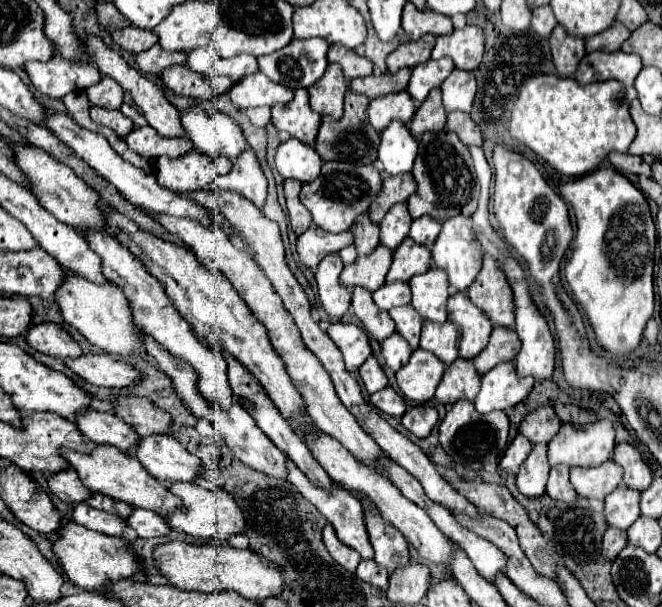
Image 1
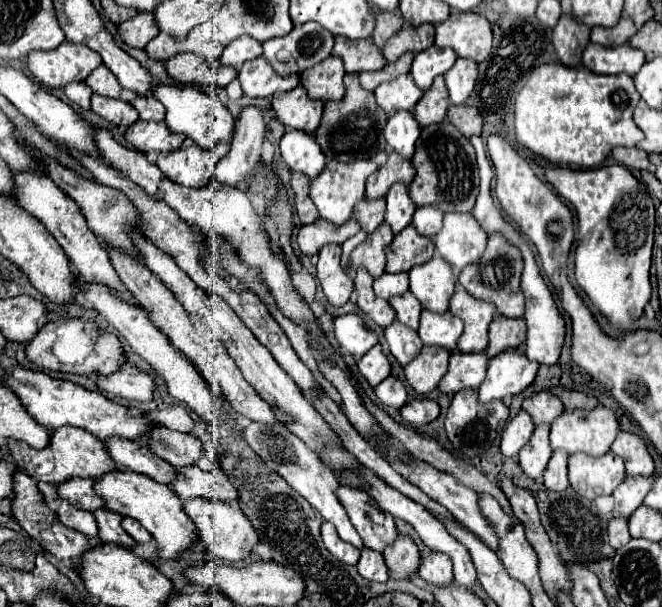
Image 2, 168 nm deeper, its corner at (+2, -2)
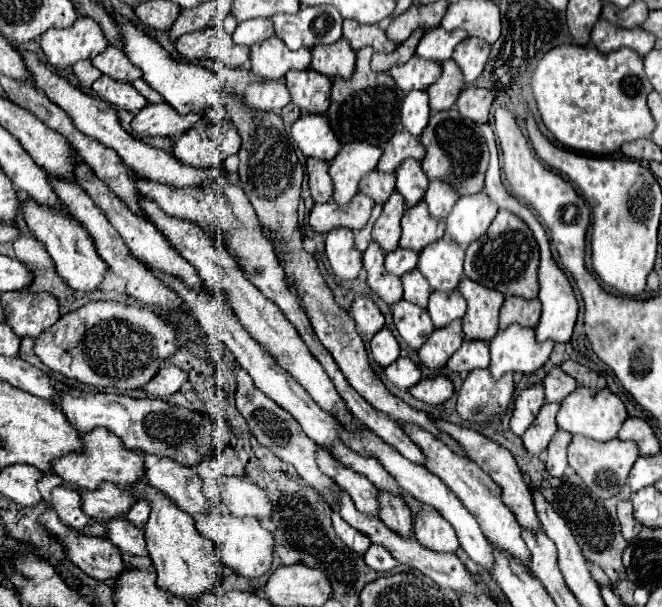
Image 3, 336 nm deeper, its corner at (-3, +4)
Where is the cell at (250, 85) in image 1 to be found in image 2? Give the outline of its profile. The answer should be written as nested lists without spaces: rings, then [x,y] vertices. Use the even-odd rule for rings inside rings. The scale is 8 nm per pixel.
[[[263,57],[243,63],[237,79],[241,83],[243,95],[247,95],[247,97],[271,97],[279,91],[287,93],[287,91],[295,89],[299,83],[297,75],[289,75],[289,77],[277,75]]]

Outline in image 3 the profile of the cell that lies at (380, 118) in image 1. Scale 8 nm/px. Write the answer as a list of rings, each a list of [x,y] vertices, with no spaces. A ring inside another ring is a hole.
[[[414,55],[412,59],[408,59],[408,63],[392,67],[390,75],[394,77],[396,85],[402,91],[414,91],[414,89],[424,91],[440,77],[440,71],[442,71],[440,63],[432,63],[428,59],[420,59],[418,55]]]

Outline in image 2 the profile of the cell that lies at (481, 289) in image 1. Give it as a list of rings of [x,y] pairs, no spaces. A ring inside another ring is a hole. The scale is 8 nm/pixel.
[[[489,235],[489,243],[487,249],[481,257],[479,263],[467,265],[461,273],[459,273],[459,283],[467,289],[467,293],[471,293],[475,299],[493,303],[497,307],[497,313],[503,317],[521,317],[525,311],[525,301],[523,301],[523,293],[519,289],[519,277],[523,271],[523,261],[519,255],[519,249],[513,247],[509,241],[505,241],[501,235]]]

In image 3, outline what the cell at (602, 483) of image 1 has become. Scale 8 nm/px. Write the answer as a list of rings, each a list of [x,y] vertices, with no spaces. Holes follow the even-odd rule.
[[[572,437],[572,443],[568,447],[568,463],[570,467],[582,477],[582,481],[588,485],[588,489],[596,497],[614,497],[620,493],[620,489],[628,481],[628,471],[632,469],[634,461],[638,457],[638,447],[632,441],[620,441],[620,439],[610,439],[610,441],[592,441],[586,437]]]

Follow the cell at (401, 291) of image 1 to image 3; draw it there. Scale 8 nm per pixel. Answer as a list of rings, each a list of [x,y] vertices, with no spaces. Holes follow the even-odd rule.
[[[396,249],[392,251],[392,255],[386,255],[386,271],[396,277],[402,277],[404,273],[412,271],[416,263],[418,263],[418,253],[412,253],[412,251]]]

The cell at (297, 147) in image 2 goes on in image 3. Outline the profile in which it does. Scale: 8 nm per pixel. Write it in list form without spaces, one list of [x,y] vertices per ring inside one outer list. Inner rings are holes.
[[[302,115],[292,125],[292,139],[306,157],[332,161],[340,149],[340,141],[332,131],[326,115]]]

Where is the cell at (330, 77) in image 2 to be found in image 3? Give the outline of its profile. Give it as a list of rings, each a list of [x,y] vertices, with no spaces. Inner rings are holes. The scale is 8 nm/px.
[[[344,37],[328,47],[312,47],[312,69],[328,77],[348,79],[356,69],[356,53]]]

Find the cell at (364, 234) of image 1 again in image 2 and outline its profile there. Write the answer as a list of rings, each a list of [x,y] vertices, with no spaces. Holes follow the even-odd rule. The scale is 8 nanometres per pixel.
[[[363,199],[355,205],[355,211],[353,211],[353,217],[357,219],[357,223],[367,235],[371,235],[383,223],[383,215],[385,215],[385,201]]]

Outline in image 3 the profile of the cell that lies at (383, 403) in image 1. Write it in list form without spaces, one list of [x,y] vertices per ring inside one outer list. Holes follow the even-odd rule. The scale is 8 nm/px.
[[[398,357],[394,363],[386,367],[386,375],[400,389],[410,389],[422,379],[418,365],[410,357]]]

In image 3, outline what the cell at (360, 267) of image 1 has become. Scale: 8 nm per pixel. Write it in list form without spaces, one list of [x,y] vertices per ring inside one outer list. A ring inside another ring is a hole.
[[[394,191],[390,195],[388,203],[384,203],[382,215],[374,223],[374,231],[372,231],[372,239],[378,241],[378,245],[384,249],[384,253],[390,253],[398,247],[400,219],[402,219],[404,211],[406,211],[404,197],[398,191]]]

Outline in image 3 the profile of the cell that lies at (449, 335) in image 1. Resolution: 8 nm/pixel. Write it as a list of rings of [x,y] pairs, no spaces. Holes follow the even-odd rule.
[[[458,289],[448,291],[448,295],[444,295],[440,291],[432,291],[430,303],[428,303],[428,313],[432,317],[434,327],[446,327],[450,321],[464,317],[466,301]]]

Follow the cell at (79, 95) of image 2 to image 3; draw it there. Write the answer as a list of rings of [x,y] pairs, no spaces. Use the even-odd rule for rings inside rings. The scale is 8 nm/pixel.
[[[88,59],[74,63],[72,69],[74,69],[74,73],[76,73],[76,77],[84,89],[88,89],[100,77],[100,71],[96,71],[96,67],[92,67],[92,61],[88,61]]]

